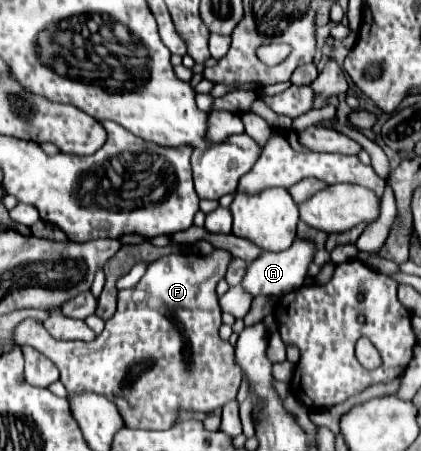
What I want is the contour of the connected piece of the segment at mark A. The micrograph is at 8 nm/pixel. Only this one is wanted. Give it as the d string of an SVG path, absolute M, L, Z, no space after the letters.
M296 237L290 249L278 251L278 253L266 251L254 263L250 263L248 269L246 269L242 285L254 297L256 295L286 295L286 293L290 293L290 291L294 291L294 289L298 289L302 285L302 281L304 281L304 277L308 273L308 265L314 261L314 255L316 255L314 241Z

